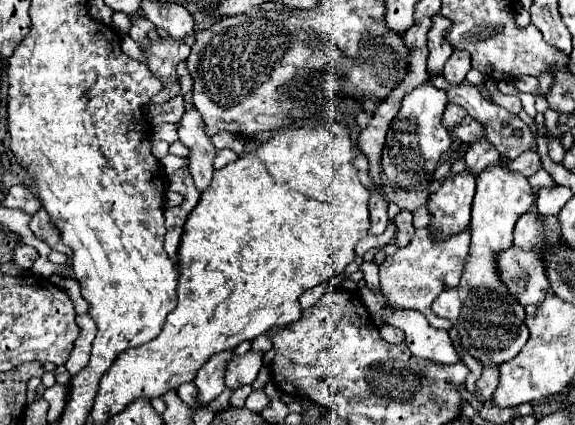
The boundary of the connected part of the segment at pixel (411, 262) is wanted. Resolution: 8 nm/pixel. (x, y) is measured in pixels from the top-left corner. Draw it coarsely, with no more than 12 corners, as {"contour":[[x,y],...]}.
{"contour":[[469,227],[447,239],[417,229],[379,265],[393,309],[415,309],[433,327],[431,303],[459,285]]}

